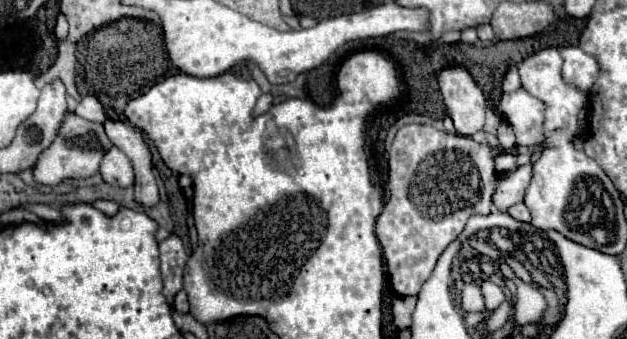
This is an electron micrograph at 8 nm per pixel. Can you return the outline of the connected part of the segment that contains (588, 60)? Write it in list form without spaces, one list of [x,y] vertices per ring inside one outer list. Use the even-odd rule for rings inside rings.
[[[566,46],[562,54],[562,78],[566,84],[578,88],[580,92],[590,92],[592,84],[600,74],[600,64],[592,54],[586,54],[580,46]]]

